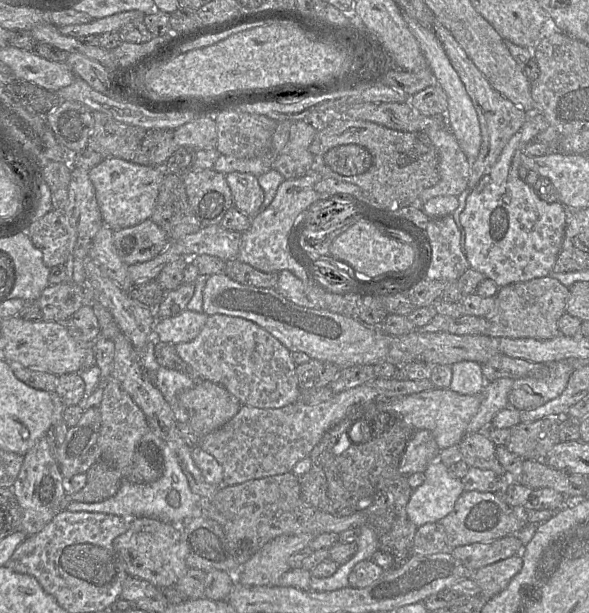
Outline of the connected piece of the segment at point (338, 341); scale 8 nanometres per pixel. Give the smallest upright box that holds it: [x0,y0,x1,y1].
[203,273,407,369]

